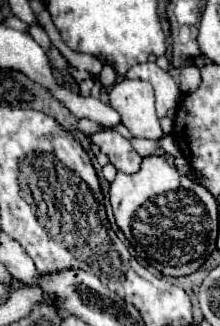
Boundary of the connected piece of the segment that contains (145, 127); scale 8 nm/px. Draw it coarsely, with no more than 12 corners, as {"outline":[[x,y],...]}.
{"outline":[[117,80],[111,106],[131,136],[159,140],[153,86]]}

